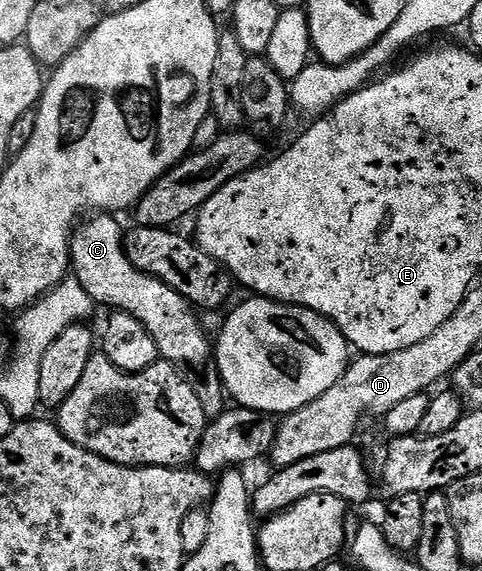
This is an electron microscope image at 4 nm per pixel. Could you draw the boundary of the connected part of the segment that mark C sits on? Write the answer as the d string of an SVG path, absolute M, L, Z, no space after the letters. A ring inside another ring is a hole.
M95 215L92 217L95 218L88 225L80 224L71 235L70 272L77 279L77 283L81 283L81 287L85 287L85 291L89 291L96 306L108 305L108 310L127 313L137 323L141 323L141 327L145 327L145 331L149 331L153 343L157 343L160 358L174 365L176 371L181 375L181 379L185 379L185 383L189 383L189 387L193 387L193 395L197 395L197 399L201 402L201 411L205 411L208 419L219 417L225 408L225 390L223 380L217 371L213 341L210 336L207 338L207 333L203 330L202 323L199 322L200 314L182 295L173 291L173 287L169 287L169 283L161 283L161 279L157 279L153 275L145 275L145 271L133 267L133 263L127 257L125 229L115 222L114 216Z

